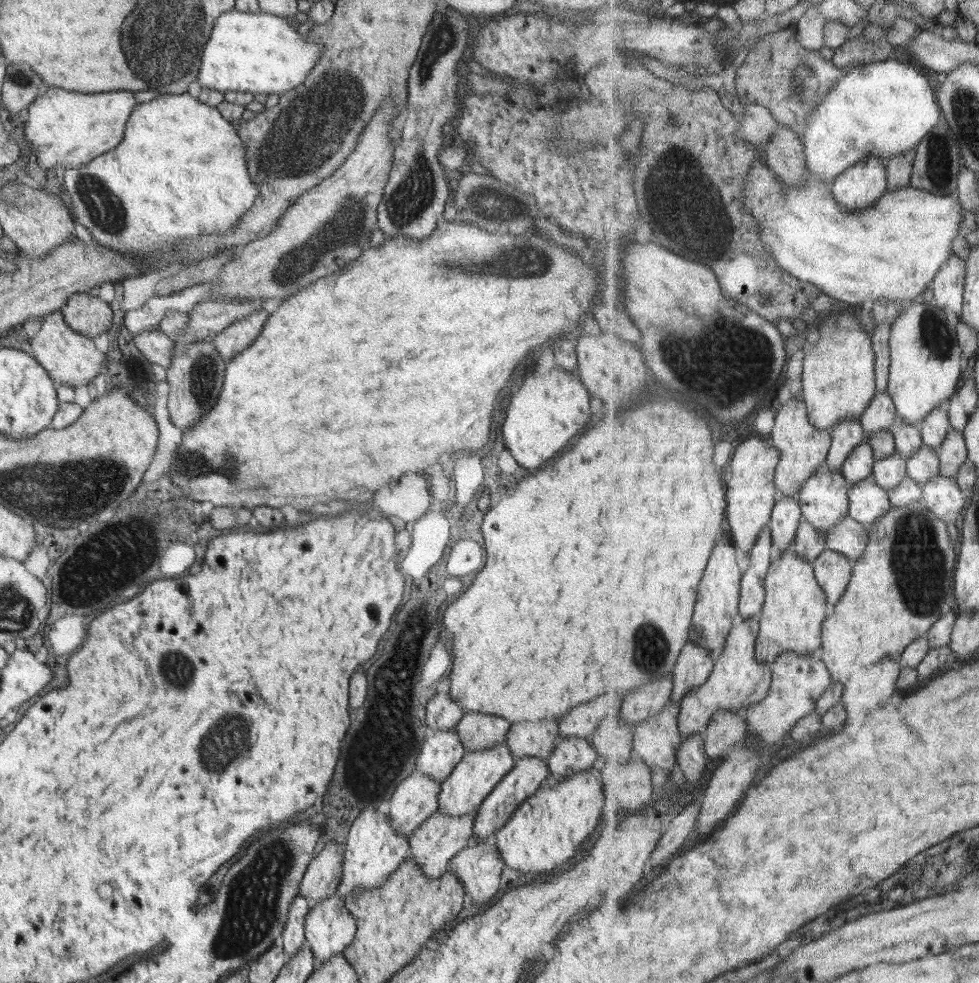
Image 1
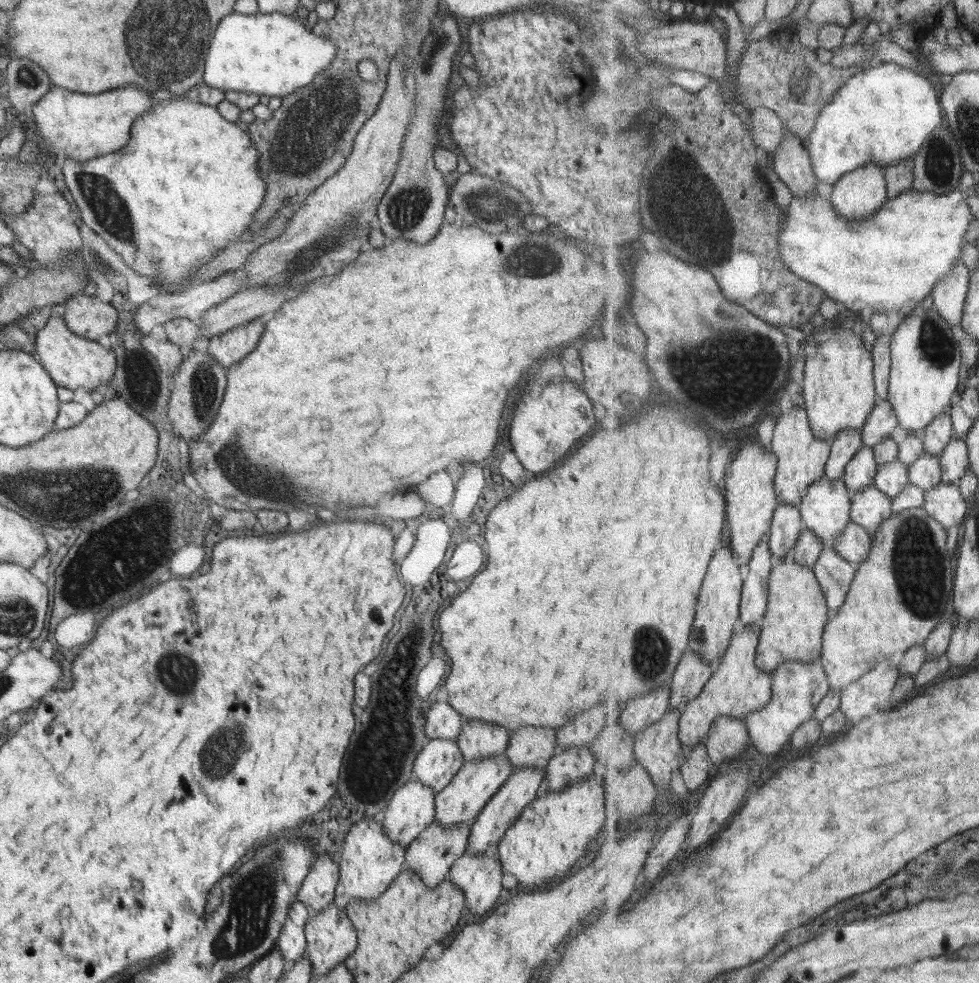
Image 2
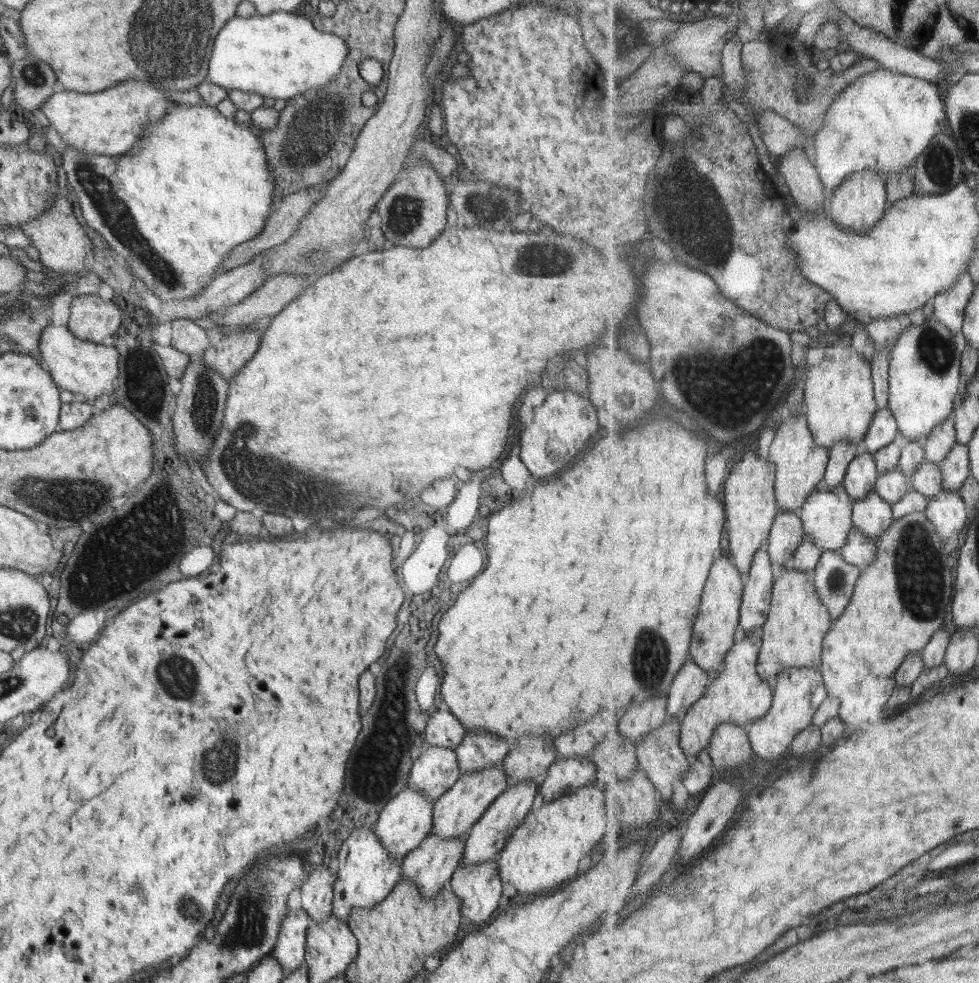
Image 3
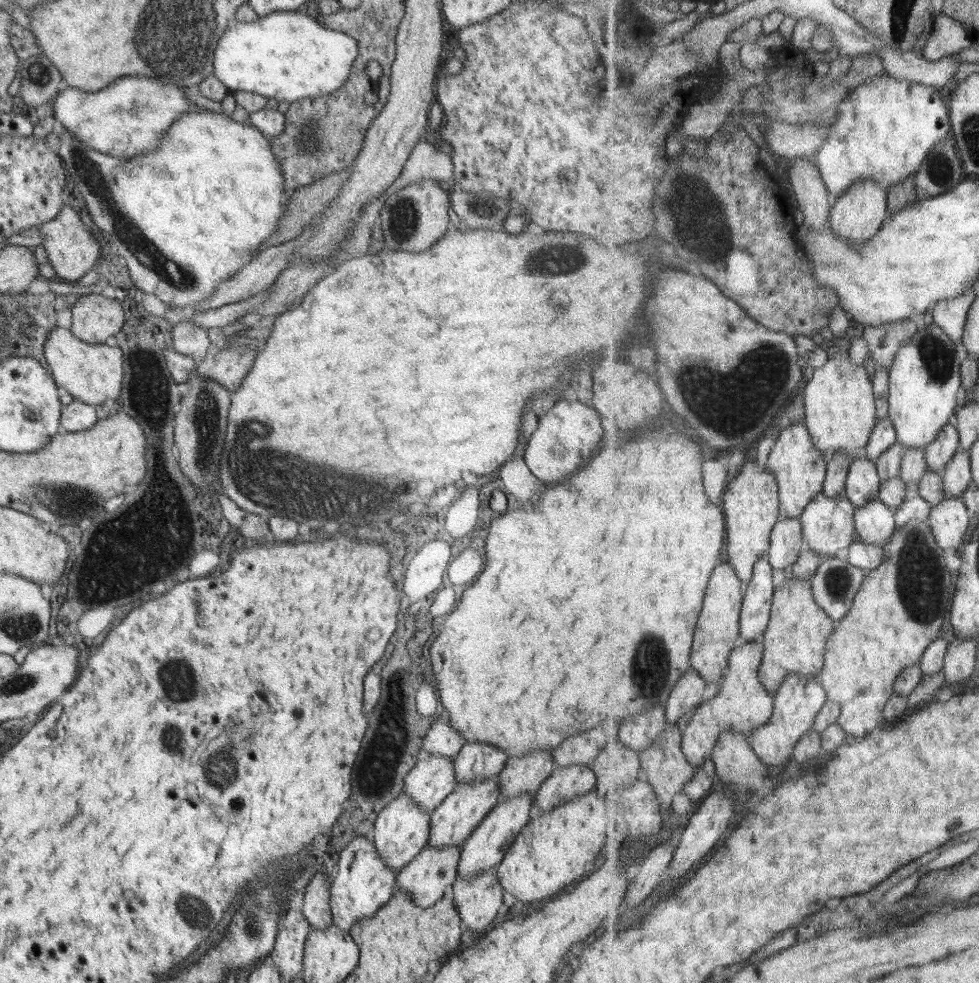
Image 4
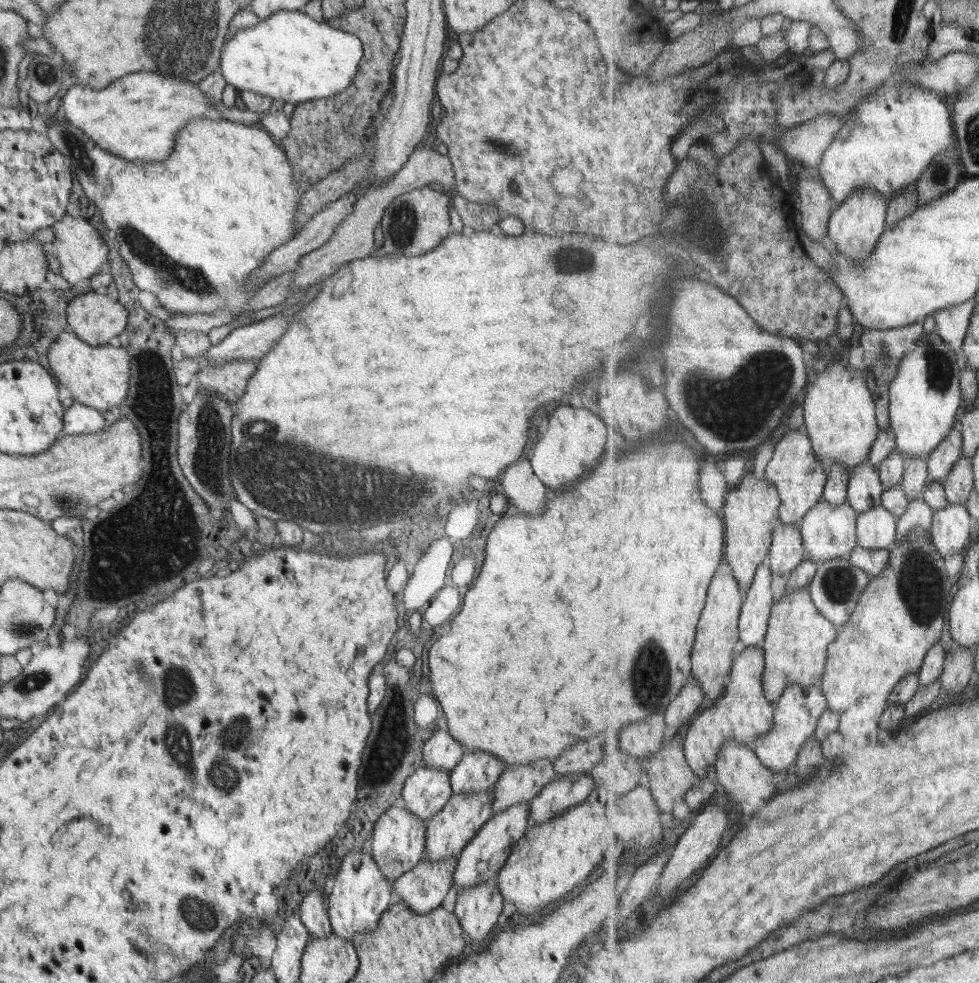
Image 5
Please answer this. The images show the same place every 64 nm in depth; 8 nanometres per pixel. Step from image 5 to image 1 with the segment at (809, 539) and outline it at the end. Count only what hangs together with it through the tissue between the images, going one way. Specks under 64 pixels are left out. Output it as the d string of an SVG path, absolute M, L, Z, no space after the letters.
M825 465L810 478L800 493L806 520L830 534L844 518L851 515L850 490L855 486L843 472Z

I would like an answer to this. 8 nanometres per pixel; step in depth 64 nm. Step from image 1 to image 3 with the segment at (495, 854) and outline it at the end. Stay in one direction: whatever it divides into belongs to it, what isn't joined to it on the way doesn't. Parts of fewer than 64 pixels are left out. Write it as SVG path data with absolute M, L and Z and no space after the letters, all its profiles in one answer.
M497 857L474 863L474 866L464 866L460 862L450 883L462 901L461 913L470 924L481 927L491 920L502 896Z

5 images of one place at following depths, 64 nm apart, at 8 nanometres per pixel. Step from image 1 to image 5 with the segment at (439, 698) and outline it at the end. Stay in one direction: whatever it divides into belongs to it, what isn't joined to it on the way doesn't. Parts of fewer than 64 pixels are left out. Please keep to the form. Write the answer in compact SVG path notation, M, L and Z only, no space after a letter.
M438 729L426 743L422 743L421 764L442 767L450 773L458 765L463 754L464 747L460 741L456 741L446 730Z

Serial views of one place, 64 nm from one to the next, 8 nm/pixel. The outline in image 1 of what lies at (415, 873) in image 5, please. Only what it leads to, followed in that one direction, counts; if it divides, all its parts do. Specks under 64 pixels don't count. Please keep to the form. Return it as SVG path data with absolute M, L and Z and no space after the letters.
M436 810L428 816L424 822L418 825L409 838L409 858L416 861L420 867L432 879L436 879L449 868L450 859L471 843L473 834L473 822L475 815L448 815Z

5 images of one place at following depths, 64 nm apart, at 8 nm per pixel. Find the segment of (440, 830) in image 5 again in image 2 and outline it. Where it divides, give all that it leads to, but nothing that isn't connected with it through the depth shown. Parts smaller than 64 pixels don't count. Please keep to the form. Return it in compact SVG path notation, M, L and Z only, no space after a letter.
M505 751L474 759L472 762L463 761L458 773L452 777L452 781L439 793L435 794L435 820L446 827L452 827L456 823L466 823L471 827L478 813L488 801L492 800L496 791L502 787L506 779L513 773L512 763L506 757Z

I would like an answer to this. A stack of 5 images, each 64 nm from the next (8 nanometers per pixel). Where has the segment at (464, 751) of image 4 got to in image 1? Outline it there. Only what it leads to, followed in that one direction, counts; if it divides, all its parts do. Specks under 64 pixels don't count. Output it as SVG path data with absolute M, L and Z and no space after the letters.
M463 711L456 725L465 751L478 751L494 747L496 743L506 740L511 727L510 721L504 717L488 715L478 711Z

